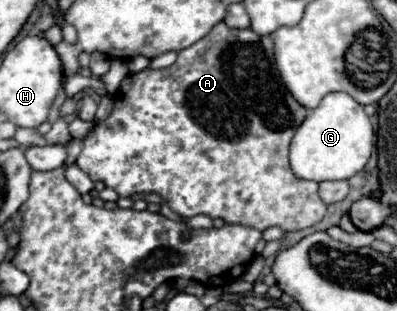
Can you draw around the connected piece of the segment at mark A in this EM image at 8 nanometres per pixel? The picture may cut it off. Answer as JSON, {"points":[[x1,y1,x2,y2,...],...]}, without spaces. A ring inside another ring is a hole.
{"points":[[228,28,228,36,224,36,224,40,216,40,216,44,212,44,212,48,208,48,208,52,200,52,200,56,196,56,196,60,188,60,188,64,172,64,170,68,162,68,162,70,146,68,142,72,126,76,120,86,120,98,116,98,116,102,114,102,112,114,104,122,96,124,92,128,92,132,84,138,84,148,80,152,80,156,76,158,76,164,92,178,92,182,104,182,118,196,132,196,132,194,144,194,144,192,160,194,160,198,172,208,172,212,176,212,184,220,198,216,198,214,206,214,210,218,222,218,228,224,244,224,244,226,252,226,258,230,266,230,270,226,280,226,286,232,294,232,300,228,314,226,326,214,326,204,318,196,318,182,296,178,294,172,290,170,290,162,288,162,290,140,292,140,296,128,304,122,306,114,308,114,308,110,294,100,294,96,286,90,286,86,282,86,280,72,274,62,272,38,260,36,260,34,252,32,250,28,244,28,244,30]]}

